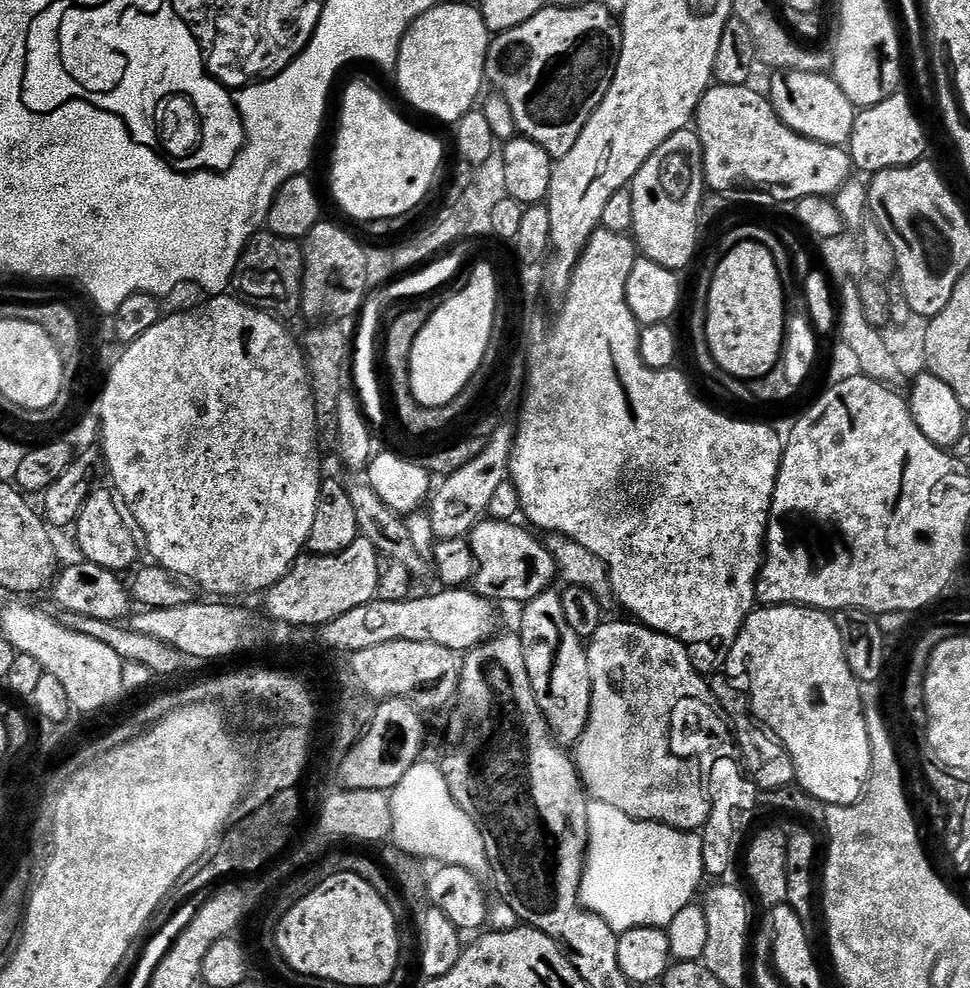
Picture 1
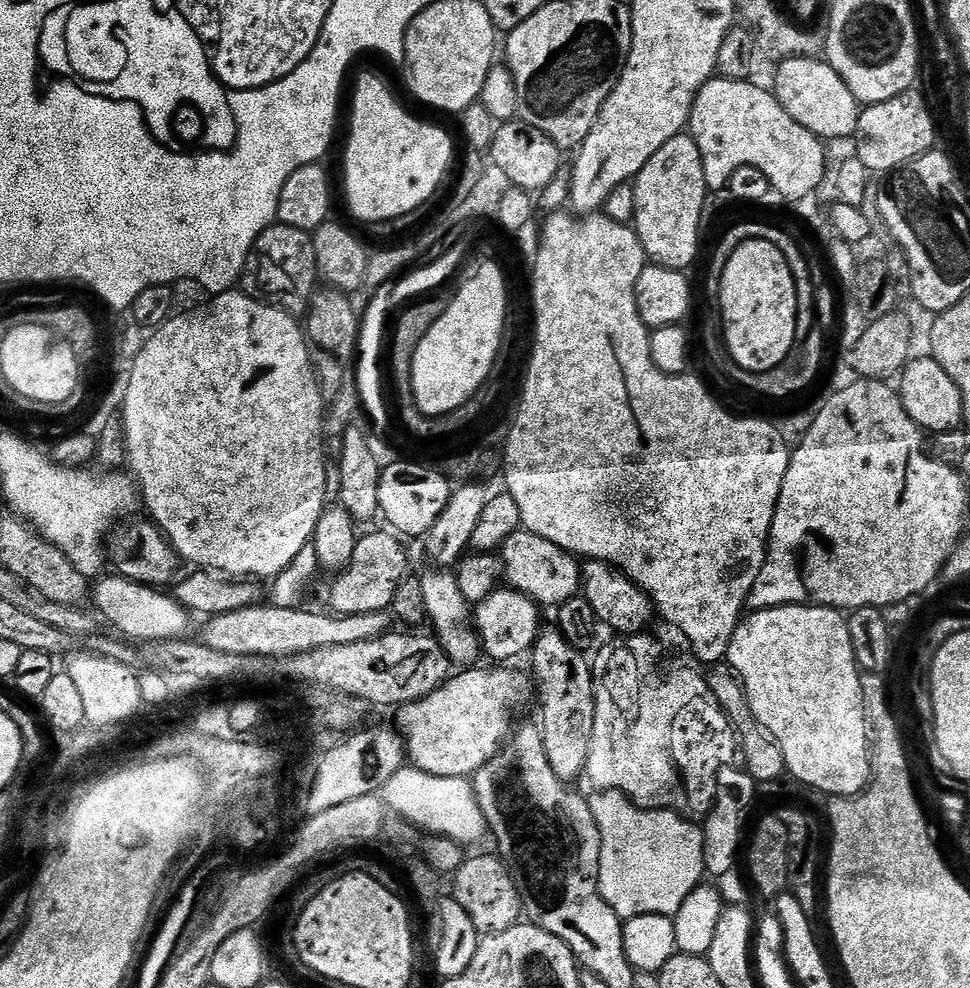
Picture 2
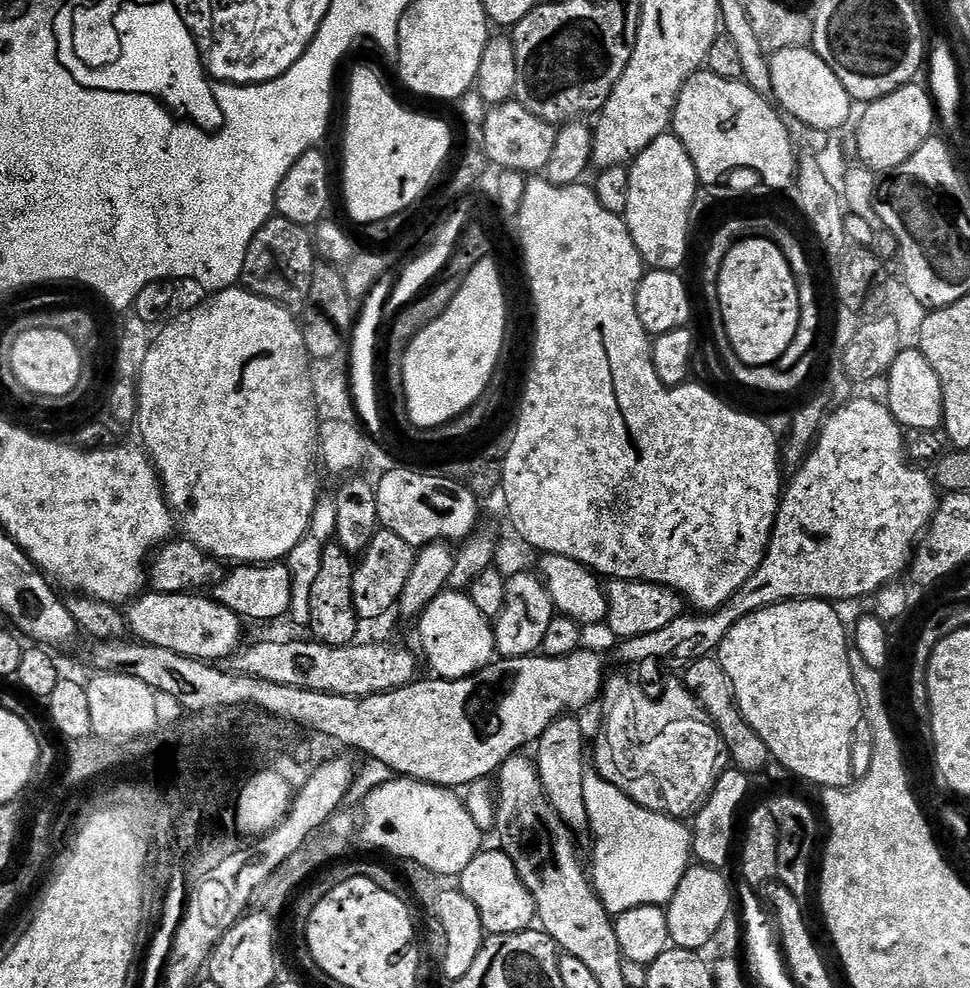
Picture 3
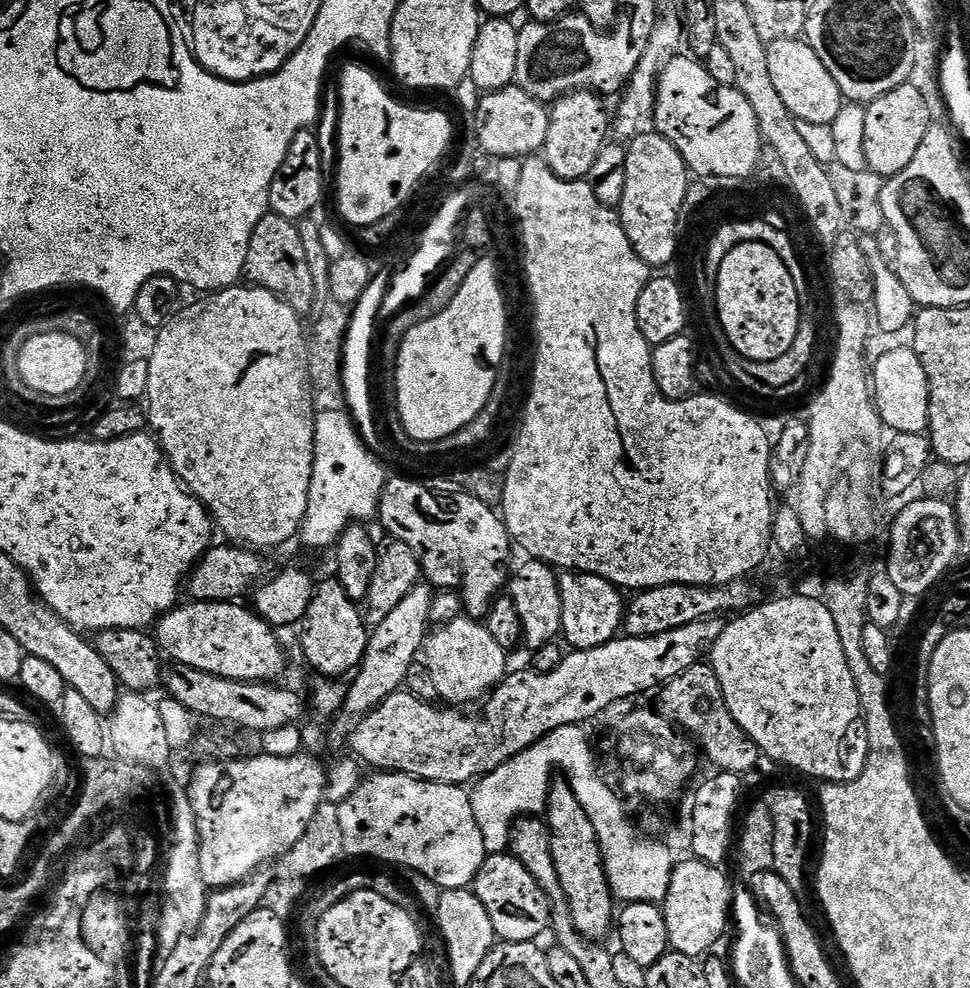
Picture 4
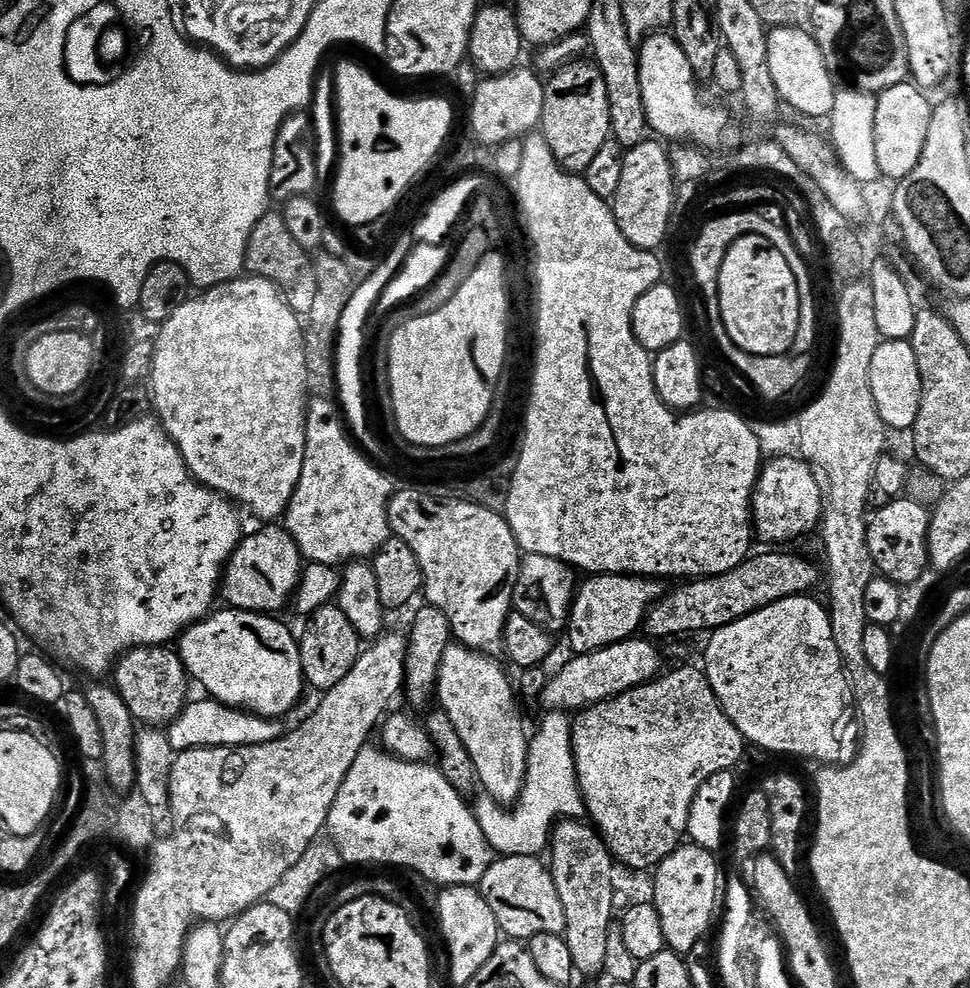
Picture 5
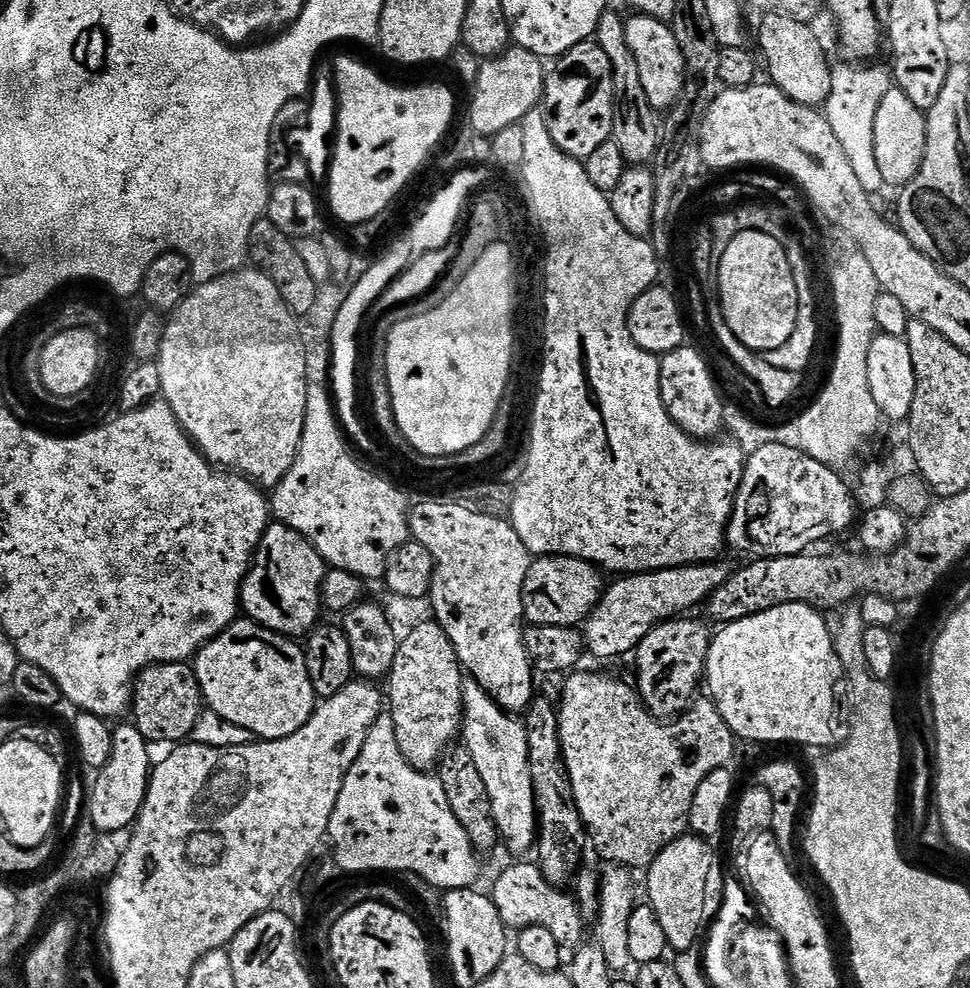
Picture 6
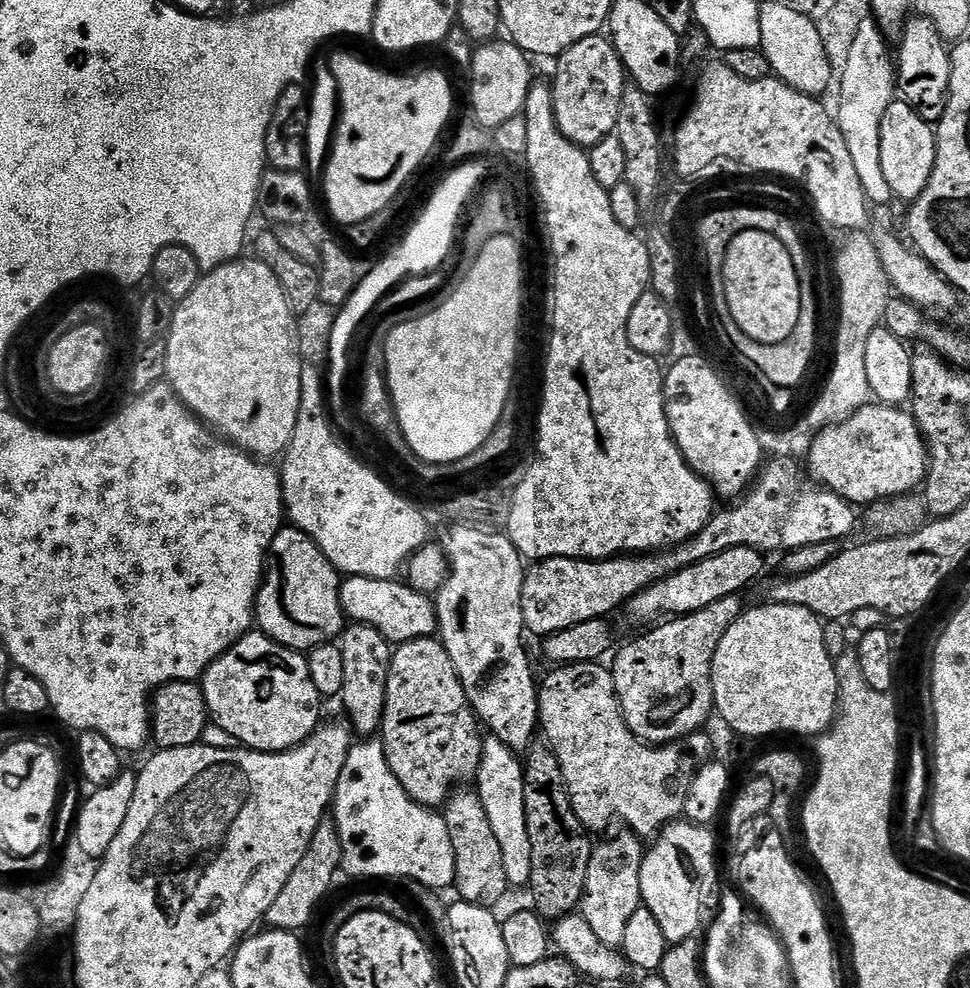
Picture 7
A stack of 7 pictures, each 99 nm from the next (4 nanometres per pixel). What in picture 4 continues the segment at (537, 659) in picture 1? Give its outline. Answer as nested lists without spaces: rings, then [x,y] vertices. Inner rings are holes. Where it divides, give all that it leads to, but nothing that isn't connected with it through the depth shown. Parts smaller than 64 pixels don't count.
[[[567,779],[558,780],[549,787],[546,801],[546,823],[552,835],[554,868],[558,870],[558,882],[568,902],[572,921],[588,939],[600,942],[614,928],[614,897],[604,869],[604,855],[594,830],[594,822],[590,822],[586,810],[582,810],[578,794],[574,794]]]

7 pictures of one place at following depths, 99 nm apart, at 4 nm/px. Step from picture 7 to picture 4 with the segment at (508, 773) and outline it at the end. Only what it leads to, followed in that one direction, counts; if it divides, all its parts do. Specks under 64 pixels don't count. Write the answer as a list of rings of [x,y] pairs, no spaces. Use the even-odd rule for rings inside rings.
[[[469,616],[458,617],[450,623],[439,625],[425,639],[424,661],[430,668],[440,700],[450,706],[468,706],[464,704],[481,701],[507,675],[506,656],[507,651],[495,642],[488,628],[481,621]]]

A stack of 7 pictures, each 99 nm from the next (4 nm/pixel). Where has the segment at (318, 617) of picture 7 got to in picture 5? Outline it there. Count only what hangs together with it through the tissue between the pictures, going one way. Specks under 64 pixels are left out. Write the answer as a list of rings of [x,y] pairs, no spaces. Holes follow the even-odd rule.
[[[264,526],[257,536],[245,535],[236,553],[224,566],[222,583],[218,589],[223,603],[229,608],[280,614],[284,607],[293,603],[296,587],[300,584],[300,574],[306,561],[300,554],[300,547],[283,526]]]

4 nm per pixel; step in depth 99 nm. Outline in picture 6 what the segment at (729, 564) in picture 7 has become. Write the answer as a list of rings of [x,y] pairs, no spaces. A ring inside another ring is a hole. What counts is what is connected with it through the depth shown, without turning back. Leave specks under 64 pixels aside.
[[[721,562],[687,564],[681,568],[663,568],[653,572],[634,572],[621,575],[607,585],[592,613],[584,619],[582,631],[584,646],[589,657],[596,660],[616,660],[619,656],[635,653],[636,647],[652,628],[681,614],[691,613],[691,608],[703,605],[710,594],[726,582],[730,568]]]

